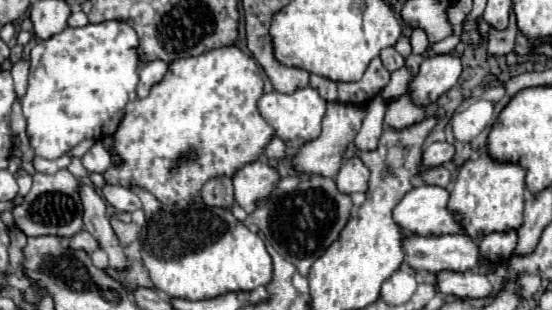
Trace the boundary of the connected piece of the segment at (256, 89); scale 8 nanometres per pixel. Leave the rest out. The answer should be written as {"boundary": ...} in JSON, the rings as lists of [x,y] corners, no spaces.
{"boundary":[[[224,46],[224,48],[218,48],[218,50],[210,50],[202,56],[192,56],[192,58],[182,58],[182,60],[174,60],[168,68],[168,74],[164,76],[162,82],[158,82],[150,94],[142,100],[134,100],[130,104],[126,104],[124,108],[124,118],[114,134],[114,142],[112,142],[112,154],[114,154],[114,164],[104,172],[104,180],[106,184],[116,184],[116,186],[124,186],[124,188],[132,188],[132,186],[138,186],[138,188],[144,188],[148,190],[150,194],[154,194],[162,204],[176,204],[180,200],[186,200],[190,204],[198,204],[202,202],[202,186],[206,184],[206,180],[214,178],[214,176],[234,176],[234,172],[238,172],[240,168],[244,168],[246,164],[252,164],[254,160],[262,160],[264,154],[266,154],[266,146],[270,144],[270,140],[276,136],[274,128],[260,116],[258,112],[258,98],[262,96],[262,76],[260,76],[260,68],[256,64],[256,60],[248,54],[244,54],[240,48],[236,46]]]}

